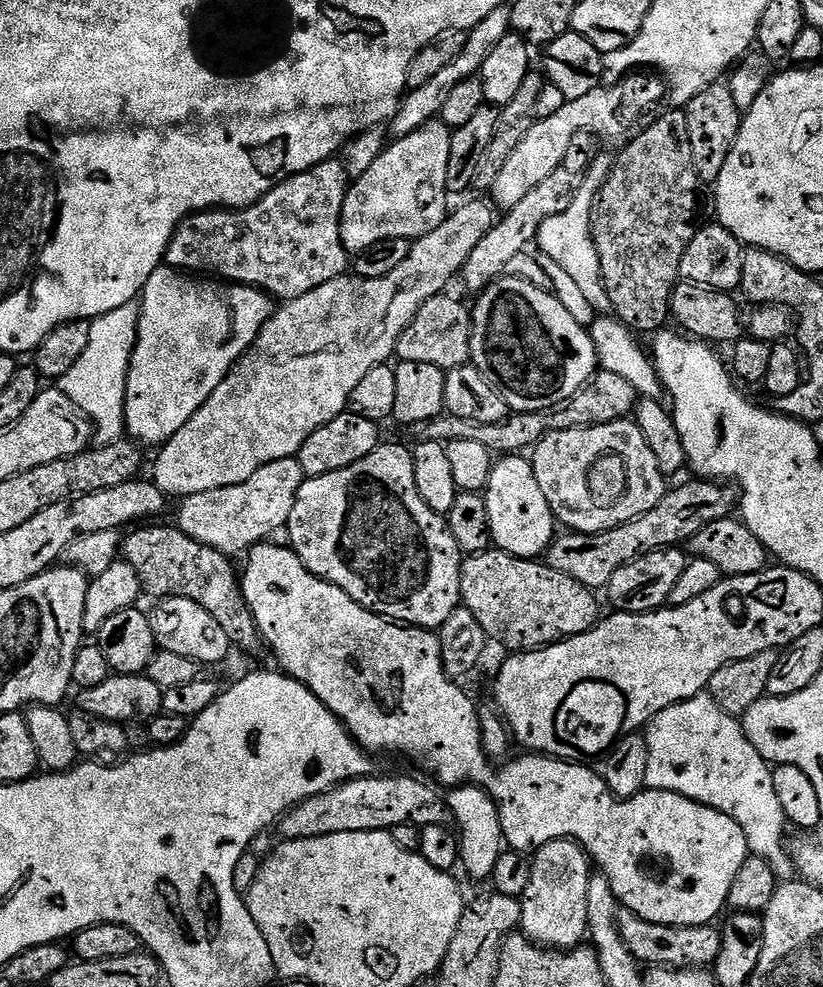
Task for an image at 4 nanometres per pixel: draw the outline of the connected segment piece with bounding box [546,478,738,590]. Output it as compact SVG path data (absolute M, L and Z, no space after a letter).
M692 478L689 484L680 484L673 492L672 489L665 491L662 502L658 502L658 506L654 506L654 510L646 510L646 514L642 514L625 524L620 524L617 528L611 528L605 532L565 531L563 534L557 535L552 545L549 546L546 553L546 563L562 574L570 574L570 578L582 582L590 589L607 589L614 570L622 570L622 566L626 566L626 562L636 560L638 557L659 548L683 545L685 542L690 542L698 534L698 530L710 526L710 522L729 519L737 511L738 492L735 487L732 487L733 489L727 488L724 484L727 483L717 482L712 478Z

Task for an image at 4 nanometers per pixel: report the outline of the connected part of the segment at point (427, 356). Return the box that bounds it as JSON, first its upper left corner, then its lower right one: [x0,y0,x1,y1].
[396,294,473,370]

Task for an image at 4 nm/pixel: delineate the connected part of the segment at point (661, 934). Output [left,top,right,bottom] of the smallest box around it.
[618,907,720,968]

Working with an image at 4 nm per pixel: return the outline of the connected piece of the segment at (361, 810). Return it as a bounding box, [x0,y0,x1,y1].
[278,774,454,840]

